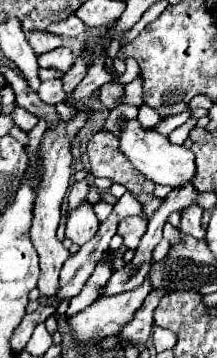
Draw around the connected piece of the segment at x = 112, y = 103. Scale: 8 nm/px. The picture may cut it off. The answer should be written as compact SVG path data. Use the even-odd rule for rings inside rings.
M111 81L102 85L99 91L99 99L107 109L111 110L119 105L119 98L123 94L124 85Z

